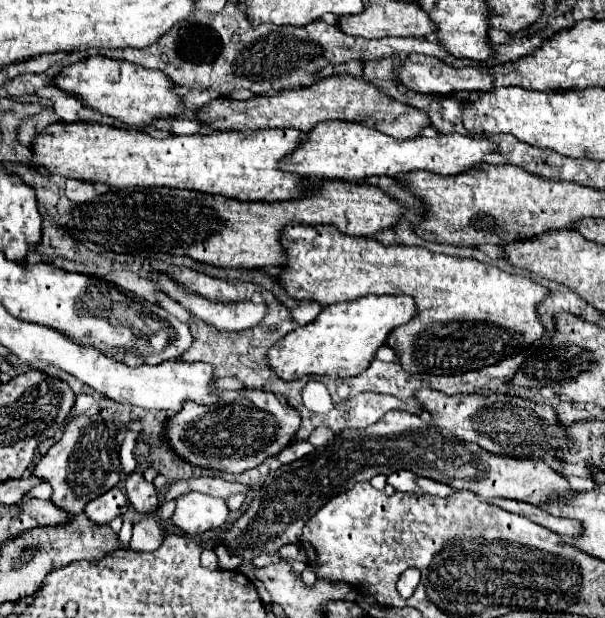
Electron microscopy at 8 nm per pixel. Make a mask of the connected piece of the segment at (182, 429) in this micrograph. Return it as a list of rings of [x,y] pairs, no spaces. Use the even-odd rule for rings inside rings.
[[[239,389],[239,391],[219,391],[219,401],[215,407],[205,407],[197,403],[185,403],[183,409],[175,415],[167,417],[167,429],[165,437],[173,451],[185,459],[191,465],[203,467],[203,469],[217,469],[225,473],[243,473],[247,469],[253,469],[261,465],[267,457],[277,455],[281,449],[285,449],[301,423],[299,413],[279,401],[277,395],[271,395],[269,391],[259,391],[259,389]]]

